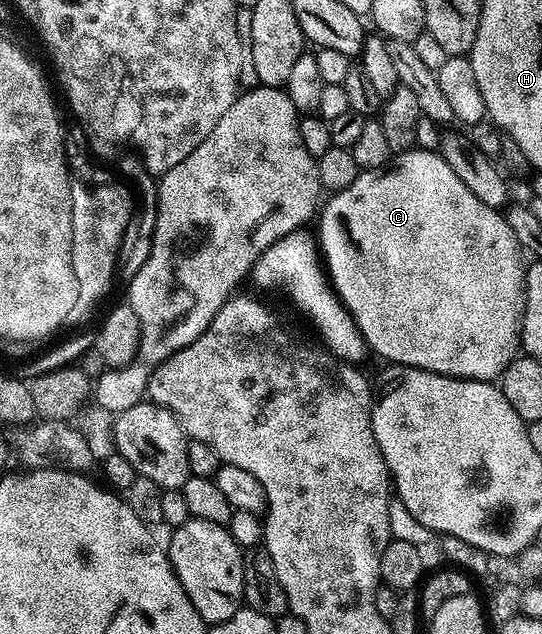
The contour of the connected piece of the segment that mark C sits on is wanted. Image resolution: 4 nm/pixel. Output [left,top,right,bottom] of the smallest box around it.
[317,148,525,382]

